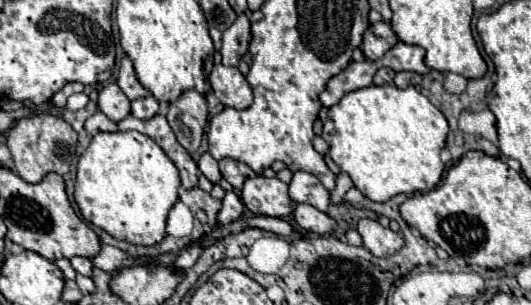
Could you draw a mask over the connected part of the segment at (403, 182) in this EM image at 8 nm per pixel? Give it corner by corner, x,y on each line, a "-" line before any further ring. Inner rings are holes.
371,85
347,93
337,107
329,109
329,121
323,129
323,139
331,145
331,157
347,173
353,185
371,201
389,201
399,193
415,193
433,189
443,175
439,153
445,145
449,123
445,115
415,87
399,89
391,85

